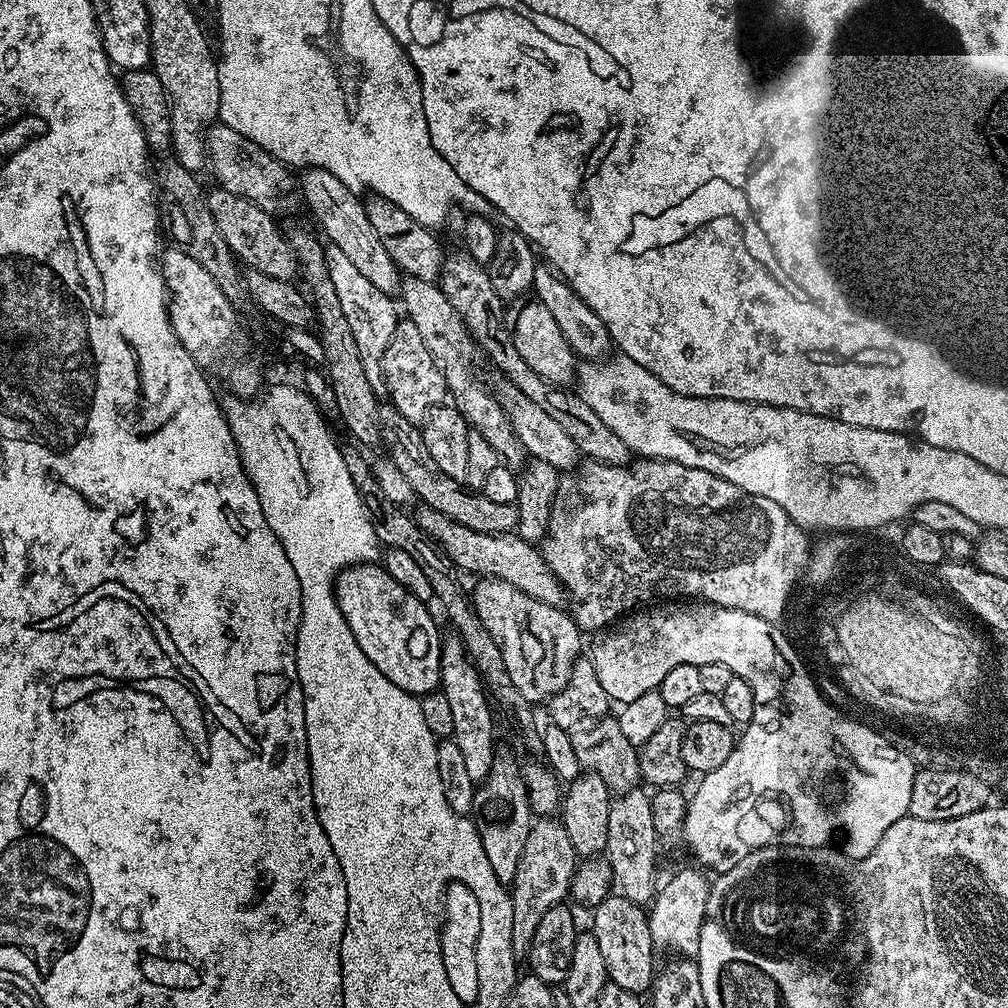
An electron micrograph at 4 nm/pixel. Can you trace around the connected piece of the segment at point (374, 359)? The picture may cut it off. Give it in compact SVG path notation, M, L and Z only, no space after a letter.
M329 247L327 253L330 282L334 282L334 290L338 290L338 298L342 301L342 311L346 313L346 322L350 322L358 354L362 354L362 366L366 369L366 378L376 393L387 393L388 387L384 381L384 355L386 346L390 346L390 338L394 338L394 330L398 323L397 301L389 293L378 290L378 286L373 286L354 267L354 262L350 262L346 254L342 254L342 250Z

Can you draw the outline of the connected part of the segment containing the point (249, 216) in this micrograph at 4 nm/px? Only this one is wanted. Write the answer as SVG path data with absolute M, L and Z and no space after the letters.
M219 186L213 187L213 192L207 193L210 214L214 214L214 222L218 222L218 230L222 230L222 238L230 246L230 250L241 265L247 266L253 272L270 274L270 278L282 278L295 281L298 276L296 256L288 244L288 237L278 225L272 221L273 213L260 208L244 197L230 194Z

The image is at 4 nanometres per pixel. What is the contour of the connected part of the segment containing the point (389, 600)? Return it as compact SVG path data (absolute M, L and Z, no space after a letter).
M369 562L359 566L344 569L336 578L336 601L338 610L342 610L342 618L346 618L346 626L354 634L358 646L362 646L362 654L394 682L402 690L412 693L413 696L424 696L427 692L435 692L440 686L440 645L442 632L436 629L432 616L428 613L429 605L418 599L406 586L394 582L385 570L383 563Z

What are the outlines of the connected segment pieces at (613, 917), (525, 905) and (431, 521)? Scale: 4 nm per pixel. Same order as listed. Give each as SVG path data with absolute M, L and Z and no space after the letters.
M610 894L601 904L596 905L591 916L590 931L602 950L609 981L623 990L637 994L647 993L652 988L654 979L654 949L647 911L641 905L630 902L625 896Z
M556 818L537 819L527 835L518 870L510 885L514 930L508 936L508 943L512 945L517 957L527 957L532 948L534 930L538 930L538 922L542 922L546 910L550 910L555 904L565 903L577 867L578 857L574 845L570 843L570 834L566 834L564 823Z
M421 507L419 511L420 513L415 513L414 516L418 527L424 531L429 541L439 545L443 555L461 573L477 572L475 575L480 578L510 582L510 586L522 590L522 594L530 594L530 598L538 598L552 607L565 605L567 593L558 582L557 576L546 565L539 547L527 544L521 536L512 532L482 534L478 530L470 530L470 526L462 526L446 518L446 514L438 514L438 510L433 508Z

